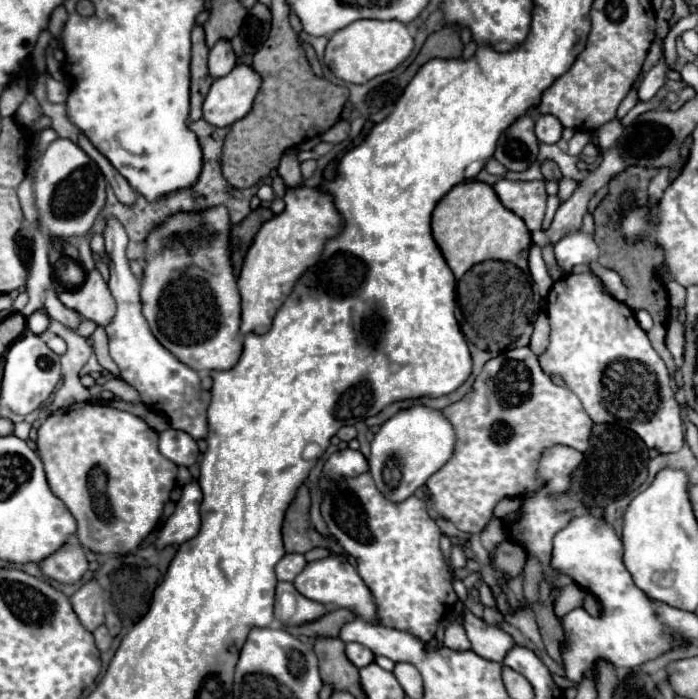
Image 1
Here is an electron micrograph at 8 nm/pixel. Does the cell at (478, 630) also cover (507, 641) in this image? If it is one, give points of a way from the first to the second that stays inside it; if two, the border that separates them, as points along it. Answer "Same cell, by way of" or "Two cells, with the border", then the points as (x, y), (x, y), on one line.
Same cell, by way of (490, 638)

